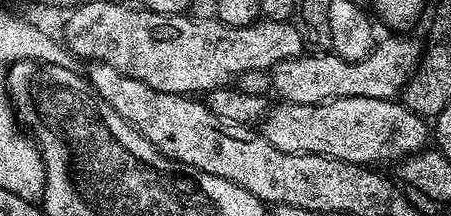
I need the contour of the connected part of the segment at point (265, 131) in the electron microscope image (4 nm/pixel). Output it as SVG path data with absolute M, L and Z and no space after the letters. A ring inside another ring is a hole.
M341 98L321 104L278 103L264 115L260 125L262 136L283 153L307 153L329 156L348 164L379 166L381 162L394 163L411 153L422 151L430 141L431 130L424 117L416 115L397 100L375 98Z

